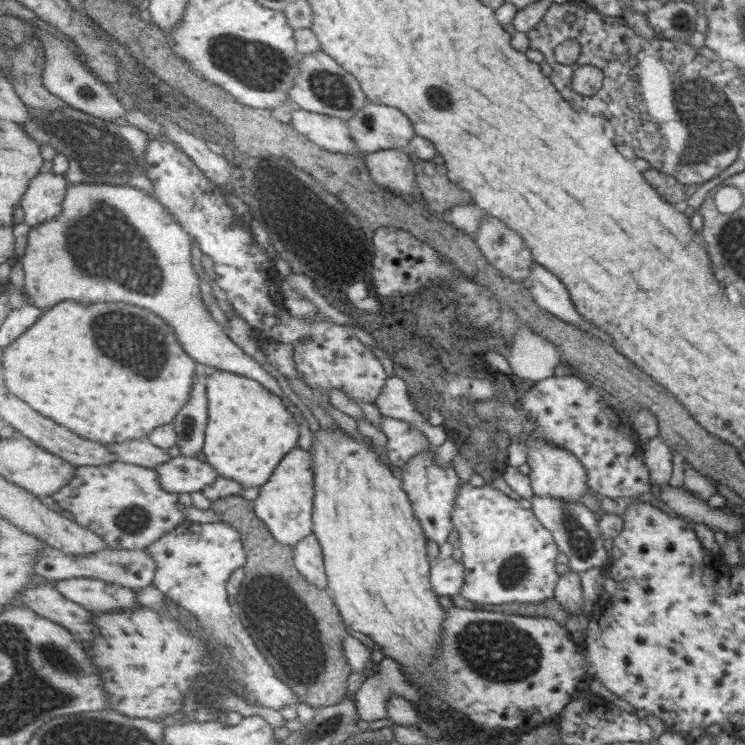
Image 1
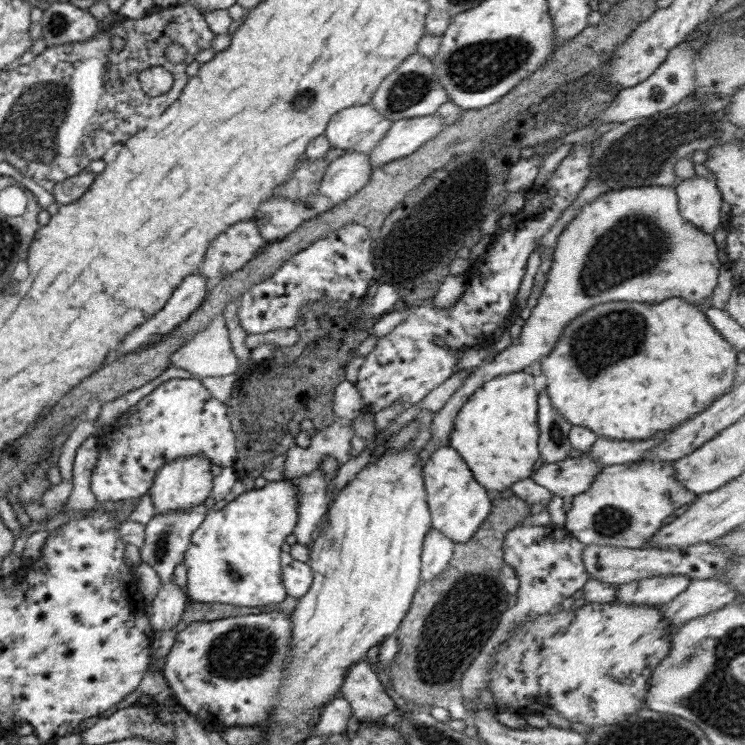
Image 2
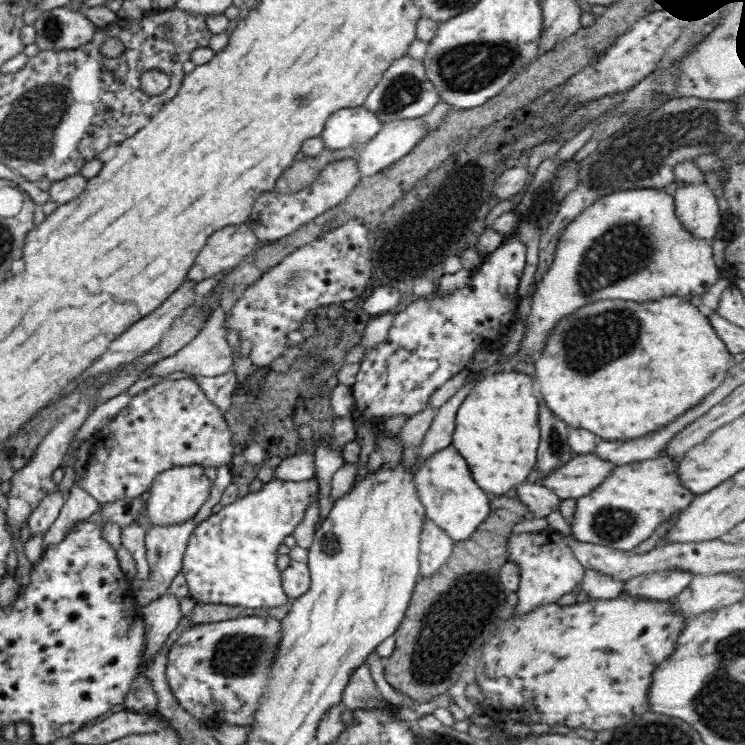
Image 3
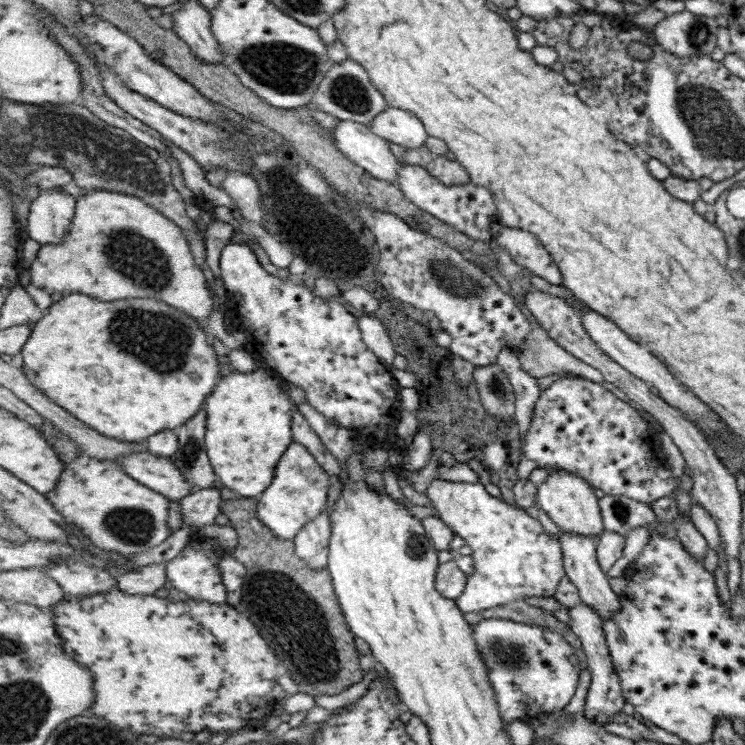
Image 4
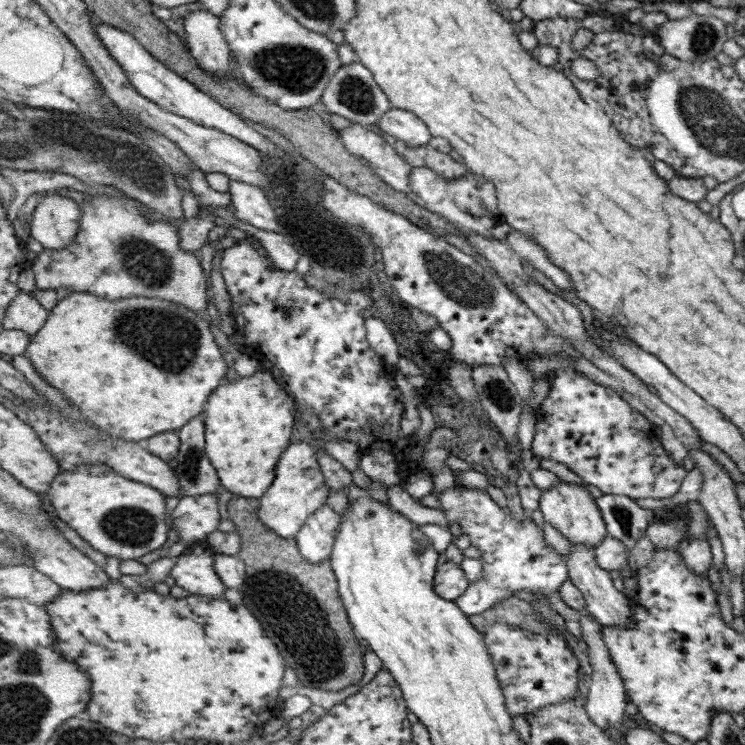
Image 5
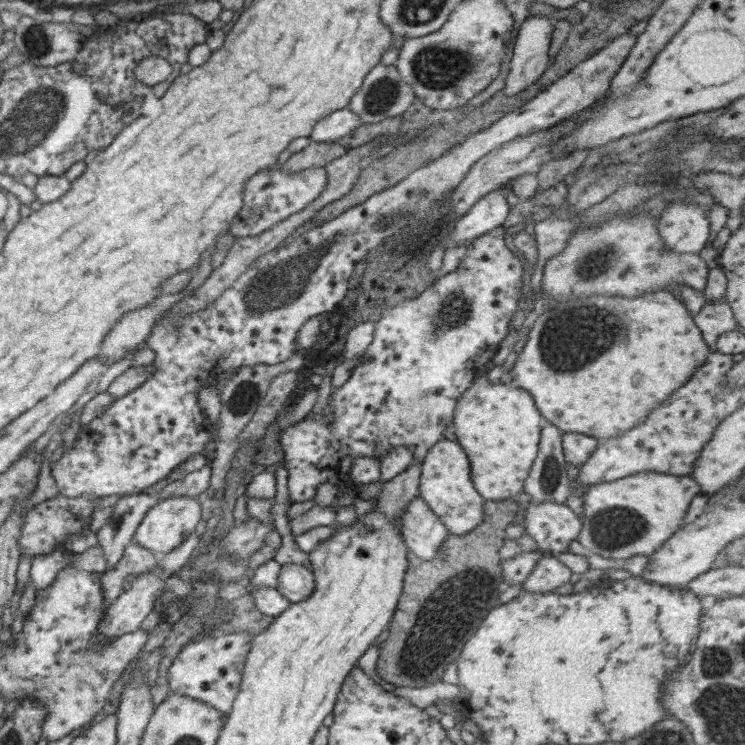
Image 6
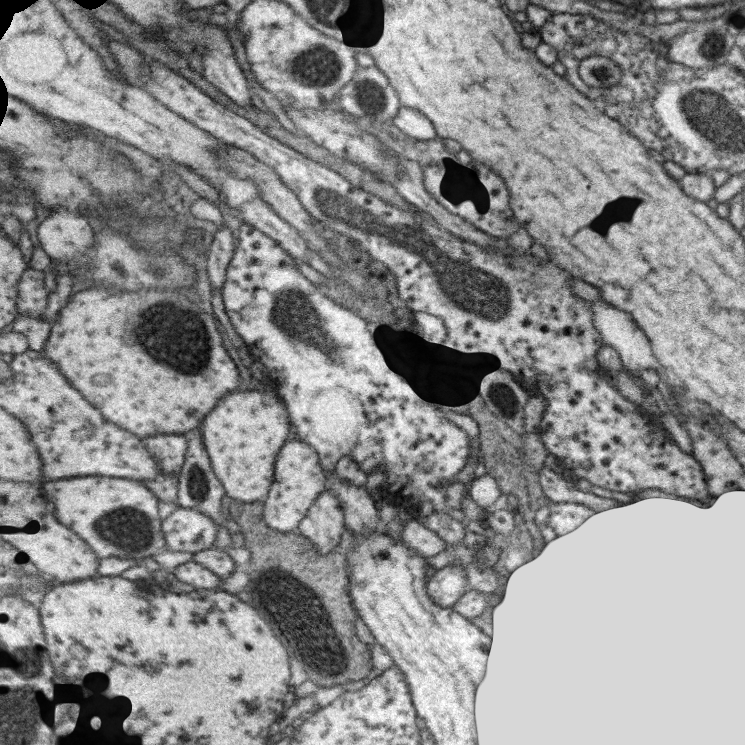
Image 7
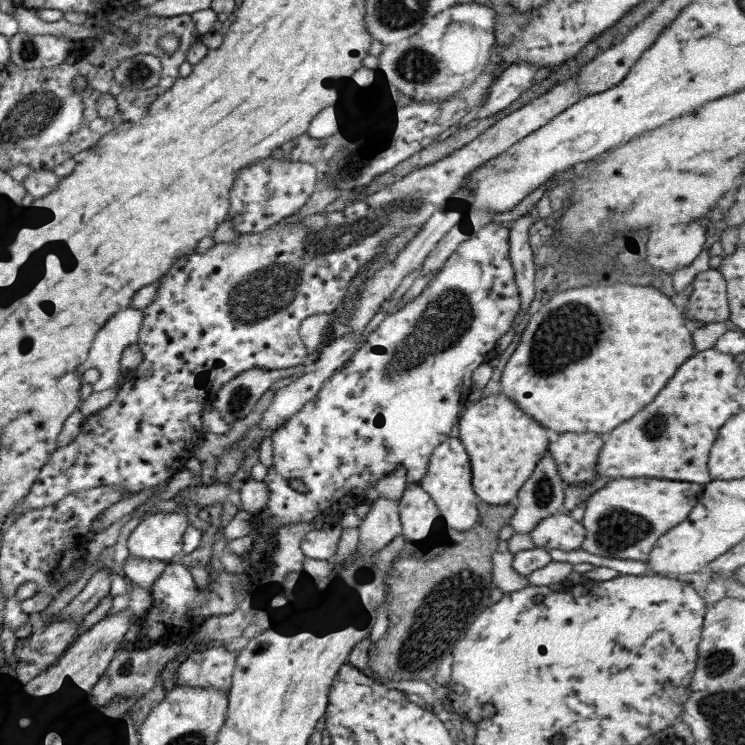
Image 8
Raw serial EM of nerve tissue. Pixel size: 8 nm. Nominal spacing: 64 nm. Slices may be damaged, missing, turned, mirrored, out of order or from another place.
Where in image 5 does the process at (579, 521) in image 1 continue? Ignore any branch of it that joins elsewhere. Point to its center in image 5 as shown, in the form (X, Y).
(608, 606)

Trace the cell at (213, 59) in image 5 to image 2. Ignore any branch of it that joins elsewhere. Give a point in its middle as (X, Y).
(567, 6)

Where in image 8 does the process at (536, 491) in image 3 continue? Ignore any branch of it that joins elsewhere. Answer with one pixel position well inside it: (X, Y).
(559, 532)

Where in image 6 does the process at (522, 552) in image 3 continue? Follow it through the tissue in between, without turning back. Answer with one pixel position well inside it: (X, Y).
(548, 574)

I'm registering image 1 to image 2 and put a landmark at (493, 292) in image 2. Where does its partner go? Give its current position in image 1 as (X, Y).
(251, 292)

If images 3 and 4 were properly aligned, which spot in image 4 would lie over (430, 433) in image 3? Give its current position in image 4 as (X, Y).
(314, 433)

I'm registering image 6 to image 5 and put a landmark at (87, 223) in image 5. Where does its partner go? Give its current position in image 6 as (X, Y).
(657, 223)

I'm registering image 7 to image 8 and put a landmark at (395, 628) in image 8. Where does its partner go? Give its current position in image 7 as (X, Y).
(349, 628)

